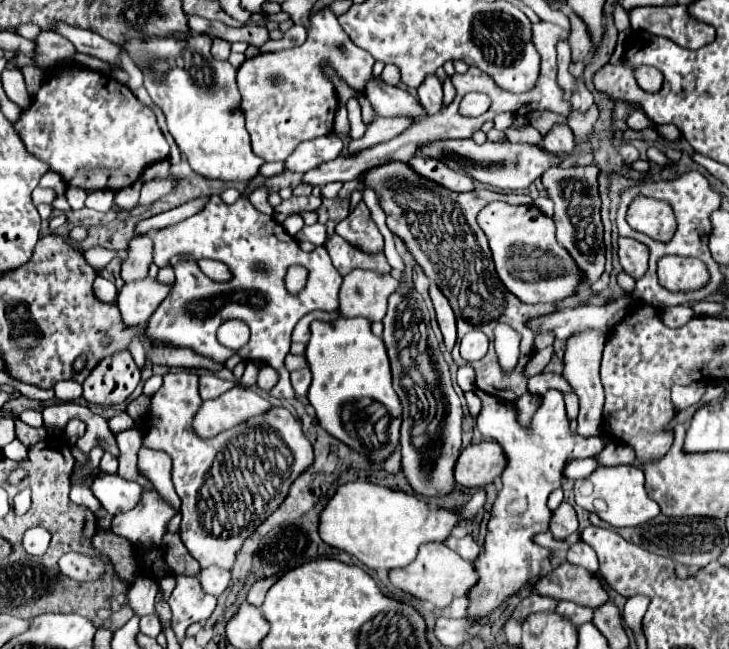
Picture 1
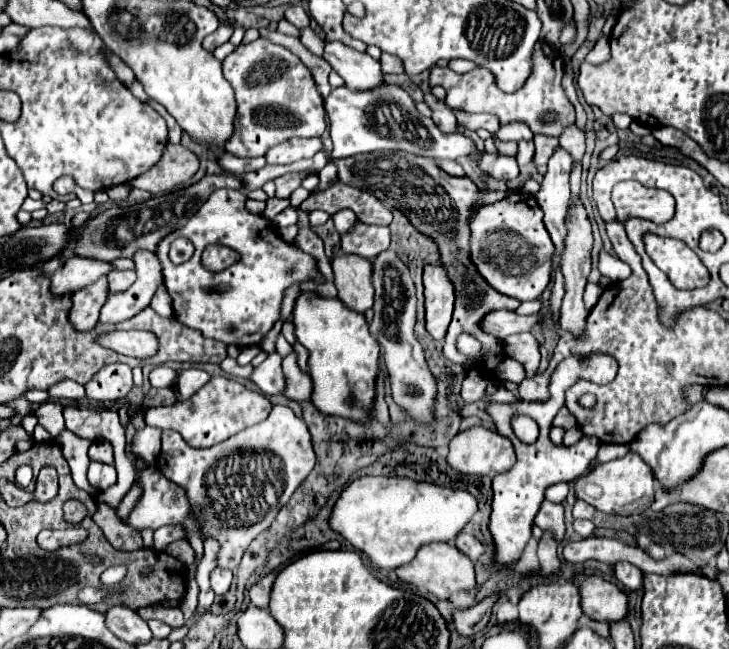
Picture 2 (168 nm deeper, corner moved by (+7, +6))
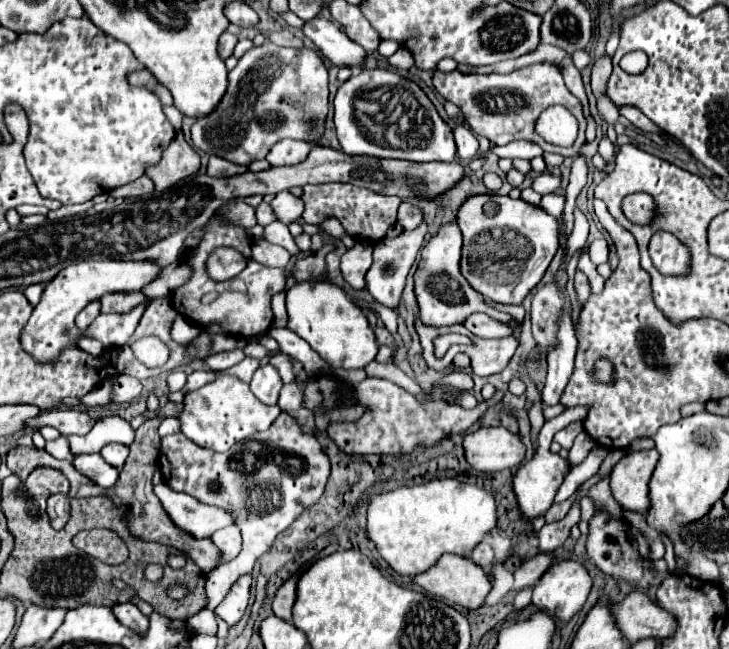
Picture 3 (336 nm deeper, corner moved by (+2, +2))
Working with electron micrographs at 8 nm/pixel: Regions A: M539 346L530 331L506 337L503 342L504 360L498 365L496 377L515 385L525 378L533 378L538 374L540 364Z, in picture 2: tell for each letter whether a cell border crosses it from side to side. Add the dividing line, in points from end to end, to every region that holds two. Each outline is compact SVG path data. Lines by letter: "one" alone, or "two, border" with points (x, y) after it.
A: two, border (504, 356), (514, 358), (524, 369), (526, 377)

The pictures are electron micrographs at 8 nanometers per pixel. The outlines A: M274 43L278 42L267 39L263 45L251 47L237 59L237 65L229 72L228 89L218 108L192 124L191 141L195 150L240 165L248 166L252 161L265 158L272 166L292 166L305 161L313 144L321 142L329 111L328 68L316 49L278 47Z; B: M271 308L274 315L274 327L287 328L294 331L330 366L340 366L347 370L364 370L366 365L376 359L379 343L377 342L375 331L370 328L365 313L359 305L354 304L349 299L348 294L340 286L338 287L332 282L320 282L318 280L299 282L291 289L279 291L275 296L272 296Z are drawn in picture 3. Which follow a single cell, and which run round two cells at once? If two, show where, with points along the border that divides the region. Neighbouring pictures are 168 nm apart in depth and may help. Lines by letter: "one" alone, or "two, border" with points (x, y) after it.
A: two, border (312, 144), (305, 140), (294, 138), (280, 139), (269, 149), (265, 158)
B: two, border (285, 291), (284, 305), (288, 317), (287, 327)

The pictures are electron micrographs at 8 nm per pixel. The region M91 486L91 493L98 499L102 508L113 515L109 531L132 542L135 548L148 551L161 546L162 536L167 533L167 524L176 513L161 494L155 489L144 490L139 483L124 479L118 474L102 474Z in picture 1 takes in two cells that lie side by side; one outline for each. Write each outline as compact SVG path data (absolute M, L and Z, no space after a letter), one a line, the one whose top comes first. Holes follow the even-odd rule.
M102 474L91 486L91 493L102 508L113 516L134 509L142 499L144 490L139 483L124 479L118 474Z
M145 489L134 509L113 516L109 531L132 542L135 548L156 549L161 546L167 524L175 513L175 509L155 489Z

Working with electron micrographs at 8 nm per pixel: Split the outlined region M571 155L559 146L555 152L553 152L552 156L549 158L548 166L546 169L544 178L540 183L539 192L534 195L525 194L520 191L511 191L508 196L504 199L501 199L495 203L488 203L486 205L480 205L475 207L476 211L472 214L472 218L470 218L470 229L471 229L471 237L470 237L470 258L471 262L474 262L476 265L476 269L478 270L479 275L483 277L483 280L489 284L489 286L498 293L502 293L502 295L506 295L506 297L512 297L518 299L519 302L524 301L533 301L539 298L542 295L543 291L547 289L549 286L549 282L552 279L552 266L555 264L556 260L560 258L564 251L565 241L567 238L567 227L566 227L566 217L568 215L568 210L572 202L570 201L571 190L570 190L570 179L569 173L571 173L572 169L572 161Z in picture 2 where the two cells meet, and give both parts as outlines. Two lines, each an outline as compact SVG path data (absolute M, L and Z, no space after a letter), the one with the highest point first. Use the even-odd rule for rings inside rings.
M559 146L549 158L544 178L535 199L544 214L544 224L555 247L554 258L559 259L567 238L566 217L570 201L569 173L572 169L571 155Z
M511 191L504 199L495 203L480 205L475 208L477 212L473 213L472 218L470 218L470 258L471 262L474 262L476 265L479 275L481 275L483 280L489 284L491 288L495 289L495 291L502 293L502 295L506 295L506 297L518 299L519 302L528 302L539 298L539 296L542 295L543 291L545 291L550 284L549 282L552 279L552 266L555 264L556 260L554 258L555 247L553 245L553 241L551 240L551 236L549 236L549 232L547 232L547 228L545 228L543 211L539 208L539 204L537 203L534 195L525 194L520 191Z

